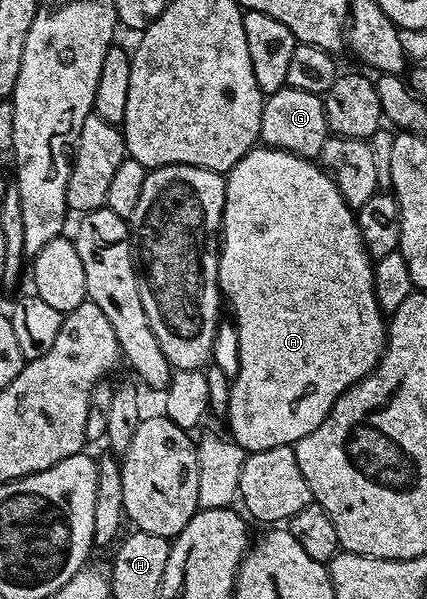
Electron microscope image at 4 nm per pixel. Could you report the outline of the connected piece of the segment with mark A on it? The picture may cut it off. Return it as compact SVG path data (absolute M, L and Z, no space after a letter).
M265 144L255 145L225 175L226 203L222 213L222 229L220 231L220 253L218 255L218 288L230 301L234 309L239 334L239 372L230 383L230 403L225 417L230 418L229 437L240 444L243 450L267 450L277 446L293 446L294 443L308 436L328 416L336 400L348 389L355 386L361 378L367 378L377 366L386 350L387 319L378 307L374 291L374 262L366 250L364 240L360 236L360 228L355 211L340 196L340 188L336 188L333 178L322 169L317 161L301 158L287 150L276 150Z

